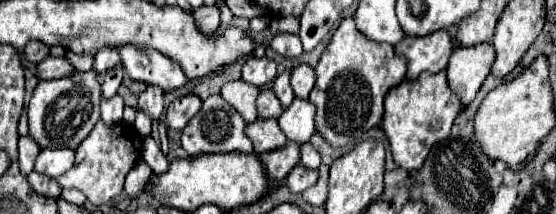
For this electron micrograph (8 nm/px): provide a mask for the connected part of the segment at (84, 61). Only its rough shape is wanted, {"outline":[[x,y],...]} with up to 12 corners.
{"outline":[[68,51],[66,57],[78,71],[92,69],[92,55]]}

